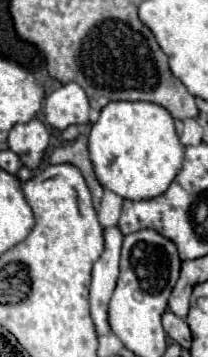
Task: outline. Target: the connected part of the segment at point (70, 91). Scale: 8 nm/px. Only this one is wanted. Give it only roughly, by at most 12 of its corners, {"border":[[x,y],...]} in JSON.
{"border":[[69,82],[45,100],[45,120],[57,130],[87,124],[89,100]]}

